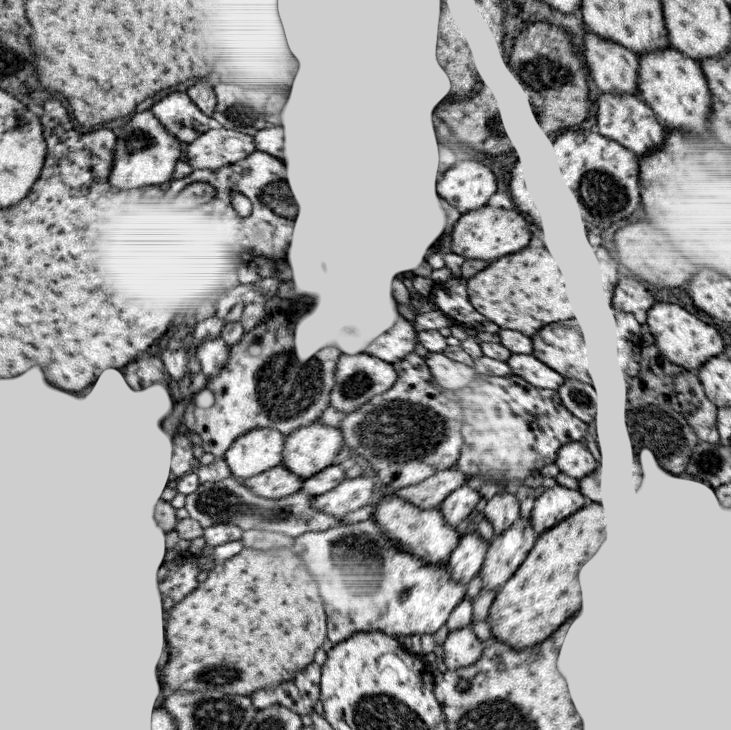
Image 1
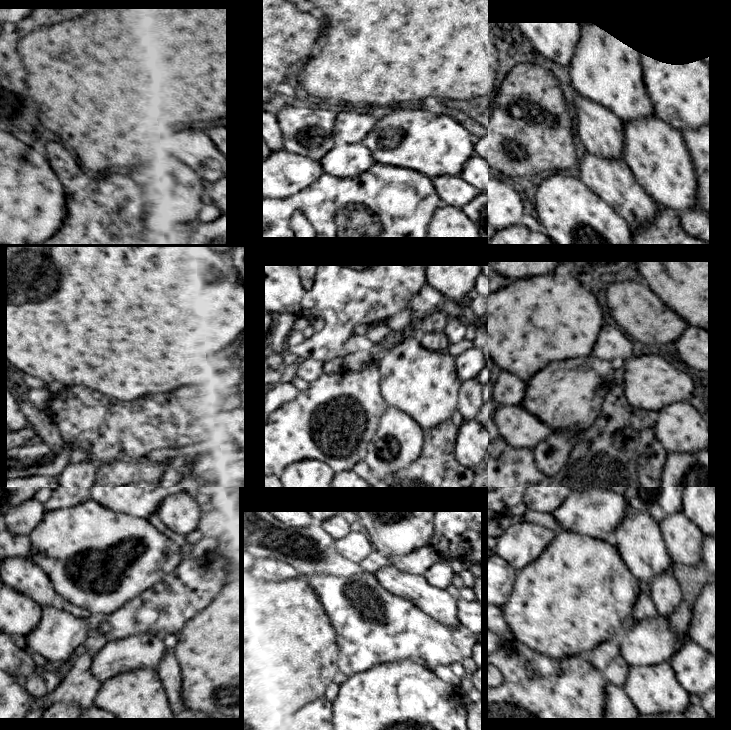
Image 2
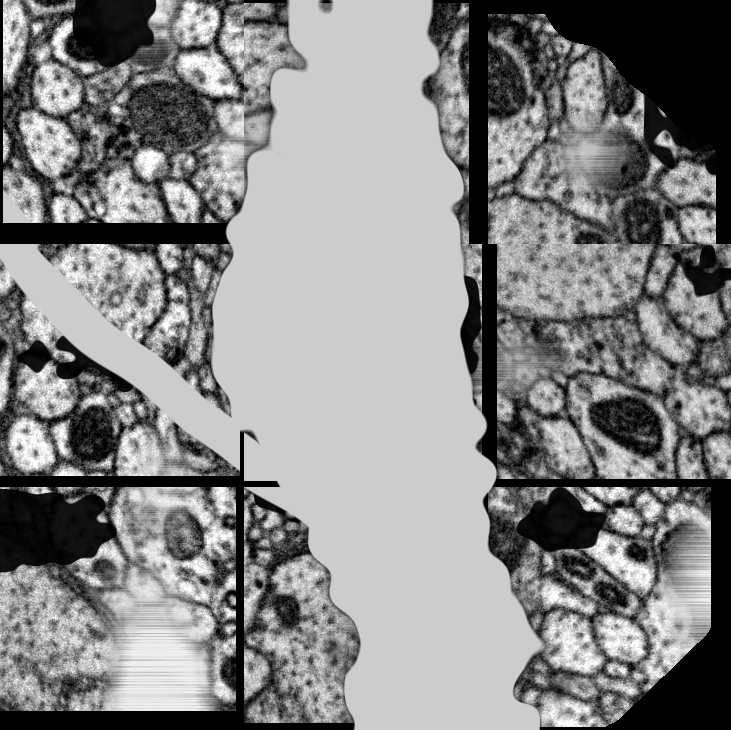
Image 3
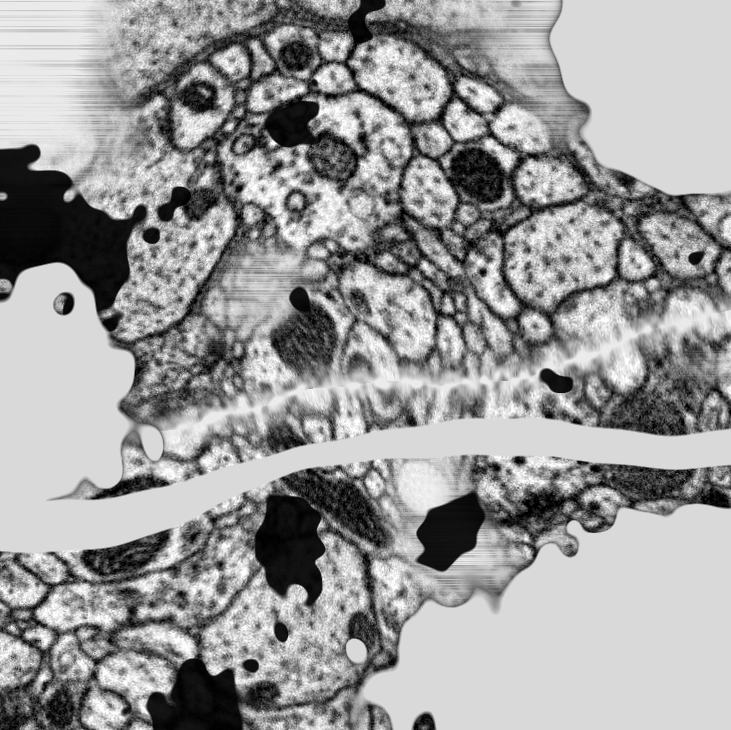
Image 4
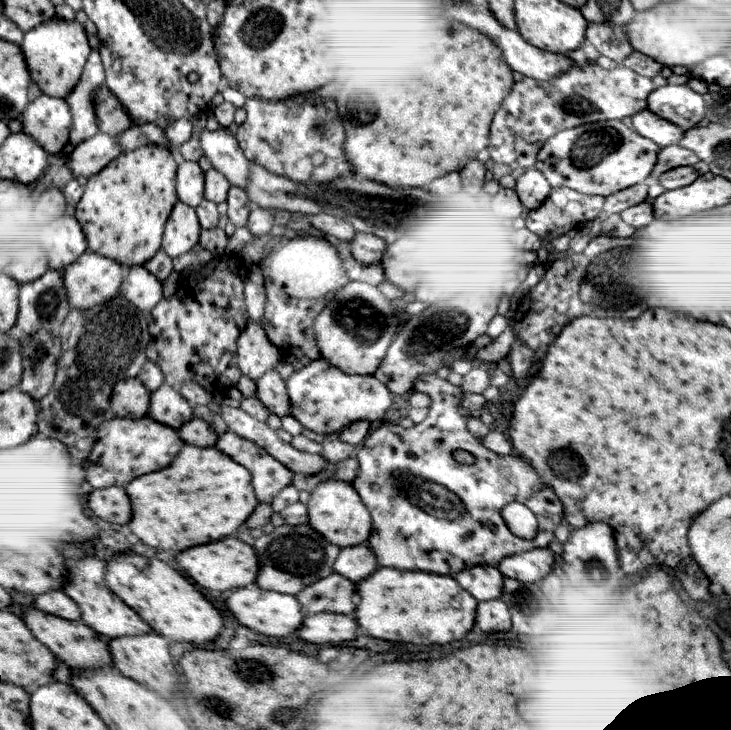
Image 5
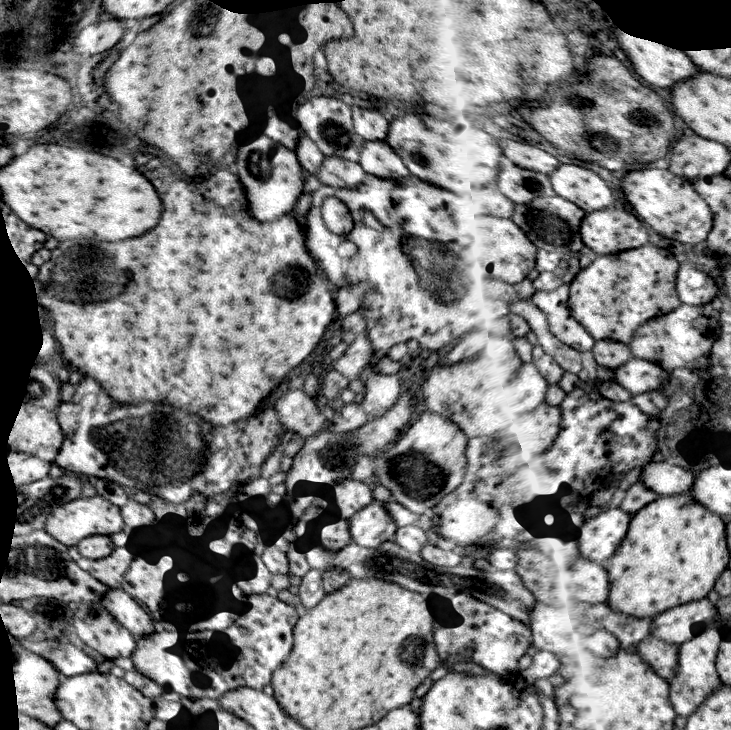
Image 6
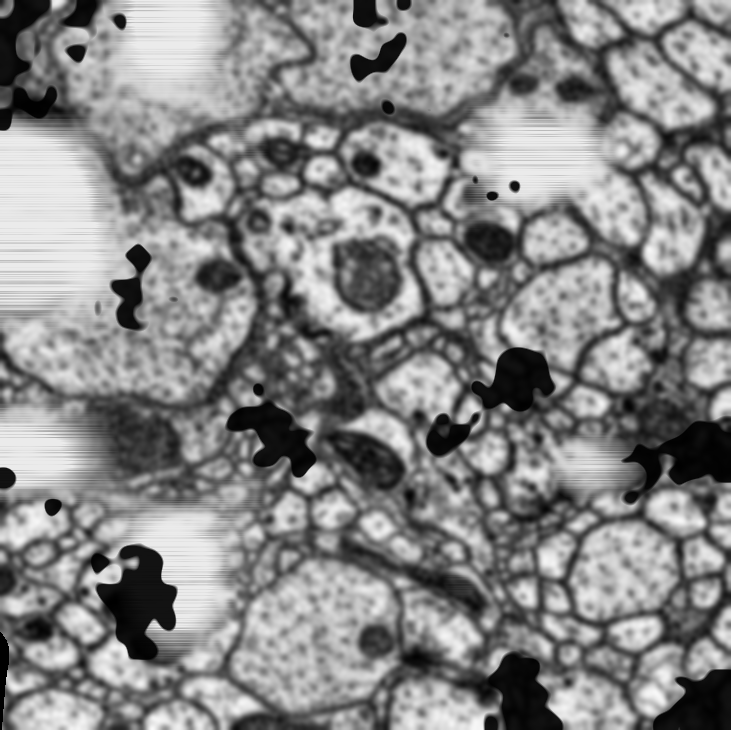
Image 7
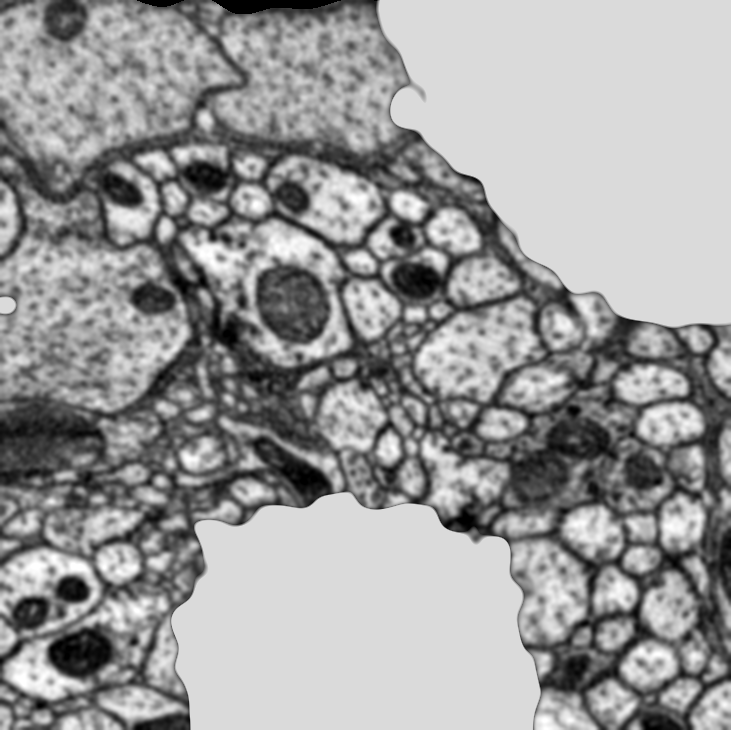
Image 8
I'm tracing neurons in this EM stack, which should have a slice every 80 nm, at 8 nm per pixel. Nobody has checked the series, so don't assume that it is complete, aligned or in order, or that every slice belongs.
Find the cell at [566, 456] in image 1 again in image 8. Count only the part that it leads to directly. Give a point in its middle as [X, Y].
[510, 526]

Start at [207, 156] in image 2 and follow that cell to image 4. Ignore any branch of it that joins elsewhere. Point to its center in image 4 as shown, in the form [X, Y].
[231, 58]

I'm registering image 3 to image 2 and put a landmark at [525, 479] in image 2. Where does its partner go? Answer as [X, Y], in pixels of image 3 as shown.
[214, 166]

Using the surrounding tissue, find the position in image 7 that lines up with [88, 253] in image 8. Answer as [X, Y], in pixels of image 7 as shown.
[163, 231]

